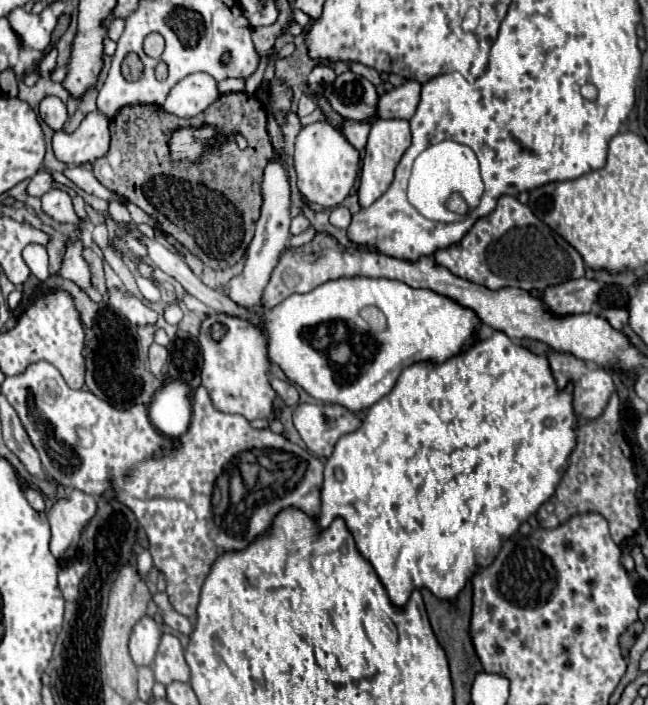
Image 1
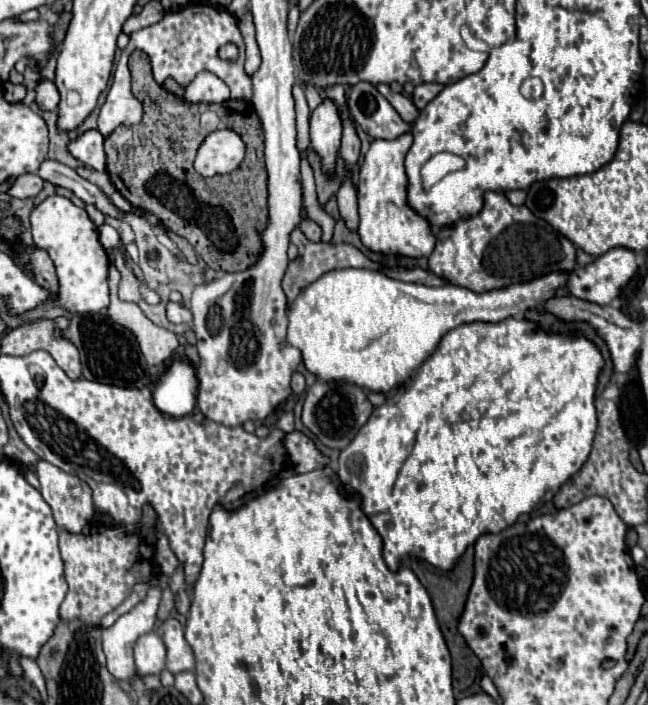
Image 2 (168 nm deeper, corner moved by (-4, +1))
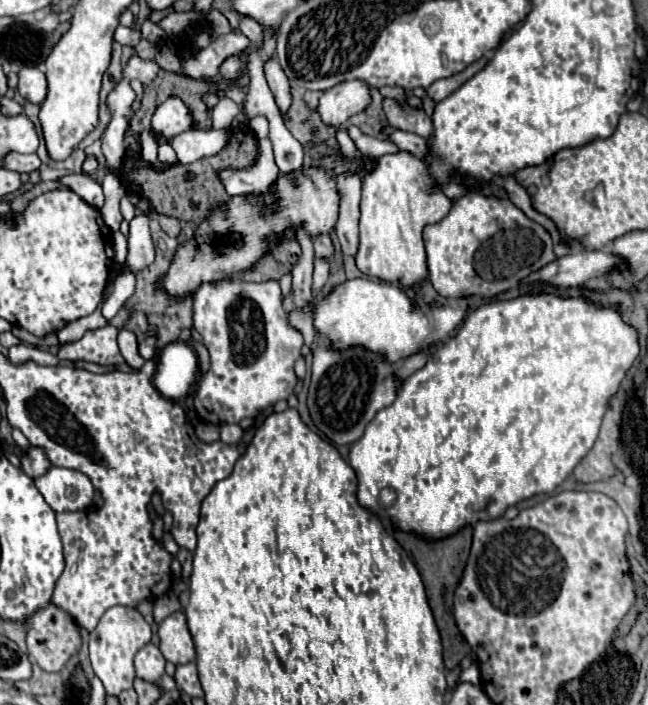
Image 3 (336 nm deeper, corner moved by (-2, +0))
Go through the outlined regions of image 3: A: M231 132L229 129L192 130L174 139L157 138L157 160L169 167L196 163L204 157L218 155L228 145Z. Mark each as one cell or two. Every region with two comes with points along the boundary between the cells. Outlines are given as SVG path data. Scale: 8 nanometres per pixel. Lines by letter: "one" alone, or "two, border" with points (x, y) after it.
A: two, border (168, 141), (176, 158), (182, 164)

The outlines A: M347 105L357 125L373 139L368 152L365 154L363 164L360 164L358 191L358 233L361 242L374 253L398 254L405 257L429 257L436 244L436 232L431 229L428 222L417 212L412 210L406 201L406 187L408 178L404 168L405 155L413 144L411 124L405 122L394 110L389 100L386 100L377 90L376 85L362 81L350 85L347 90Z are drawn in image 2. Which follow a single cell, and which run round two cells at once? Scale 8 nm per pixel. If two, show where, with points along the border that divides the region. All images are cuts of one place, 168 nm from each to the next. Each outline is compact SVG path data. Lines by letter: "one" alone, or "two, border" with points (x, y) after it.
A: two, border (409, 131), (404, 131), (393, 138), (377, 137), (373, 139)

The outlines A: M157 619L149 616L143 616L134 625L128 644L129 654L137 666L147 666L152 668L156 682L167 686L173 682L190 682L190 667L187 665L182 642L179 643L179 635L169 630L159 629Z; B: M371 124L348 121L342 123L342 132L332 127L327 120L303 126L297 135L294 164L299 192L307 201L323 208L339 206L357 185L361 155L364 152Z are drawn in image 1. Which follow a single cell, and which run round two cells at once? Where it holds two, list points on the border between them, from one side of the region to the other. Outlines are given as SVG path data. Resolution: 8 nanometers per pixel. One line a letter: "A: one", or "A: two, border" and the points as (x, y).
A: two, border (163, 630), (157, 649), (152, 667)
B: two, border (342, 132), (346, 140), (361, 154)

